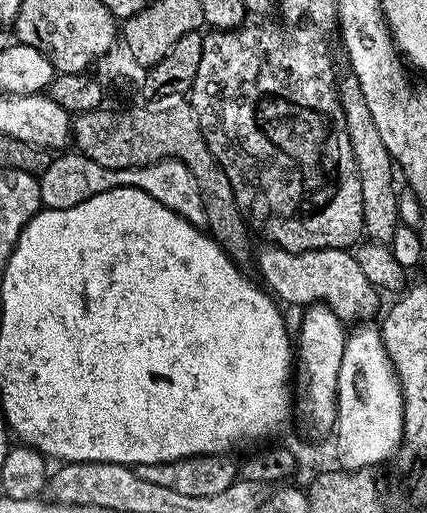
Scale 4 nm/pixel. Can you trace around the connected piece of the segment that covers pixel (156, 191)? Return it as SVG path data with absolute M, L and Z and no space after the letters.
M68 151L53 158L47 171L40 175L39 180L42 203L48 209L66 210L83 202L84 199L91 198L92 195L118 189L120 186L132 186L152 195L157 202L163 203L169 210L176 211L186 221L199 227L206 224L203 197L195 185L195 180L192 179L187 165L174 158L162 158L156 164L146 165L143 168L108 169L100 167L95 160L88 159L77 151Z

